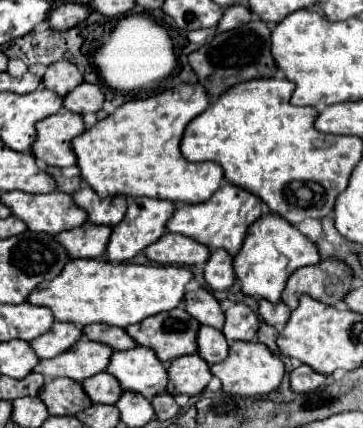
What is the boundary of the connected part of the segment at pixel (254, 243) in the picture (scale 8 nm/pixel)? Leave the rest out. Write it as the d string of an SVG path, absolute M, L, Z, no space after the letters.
M266 214L250 226L244 238L244 246L234 258L234 270L244 294L278 302L288 276L294 270L316 262L320 262L320 254L316 244L310 242L308 236L304 236L296 226L290 226L290 222L286 222L284 218L278 218L278 214Z

